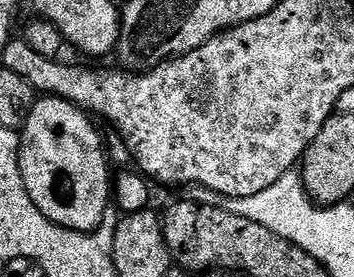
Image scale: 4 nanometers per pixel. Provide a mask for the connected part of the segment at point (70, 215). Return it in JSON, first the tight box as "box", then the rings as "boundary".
{"box":[17,96,111,232],"boundary":[[[52,96],[36,99],[19,131],[19,149],[17,159],[23,176],[23,184],[31,200],[57,226],[64,230],[83,230],[92,232],[103,220],[111,206],[111,175],[109,162],[105,159],[105,150],[101,147],[101,138],[93,127],[94,119],[86,111],[71,105],[67,100]]]}

